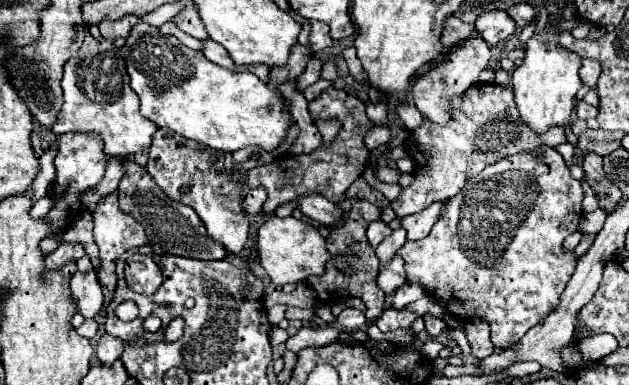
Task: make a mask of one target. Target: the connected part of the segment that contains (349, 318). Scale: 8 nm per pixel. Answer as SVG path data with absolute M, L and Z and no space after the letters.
M344 308L338 316L336 316L336 322L344 328L344 330L358 330L364 322L366 322L366 316L364 312L356 310L356 308Z

